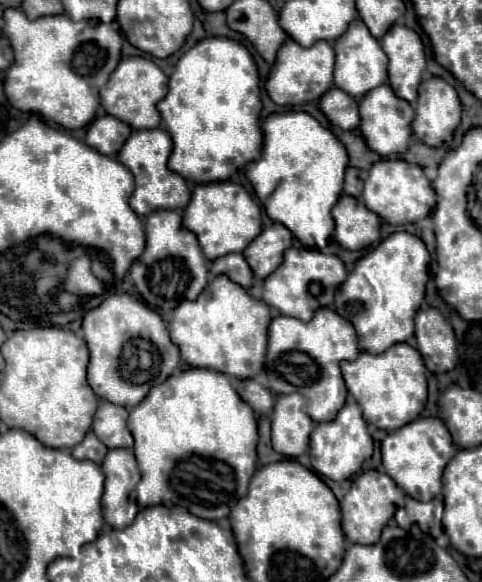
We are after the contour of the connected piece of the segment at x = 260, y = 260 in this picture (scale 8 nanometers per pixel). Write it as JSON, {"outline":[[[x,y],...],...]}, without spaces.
{"outline":[[[274,223],[264,229],[258,239],[250,243],[250,247],[246,247],[244,259],[250,263],[250,269],[258,281],[264,281],[282,263],[282,253],[292,245],[292,233],[288,233],[290,231],[282,223]]]}

